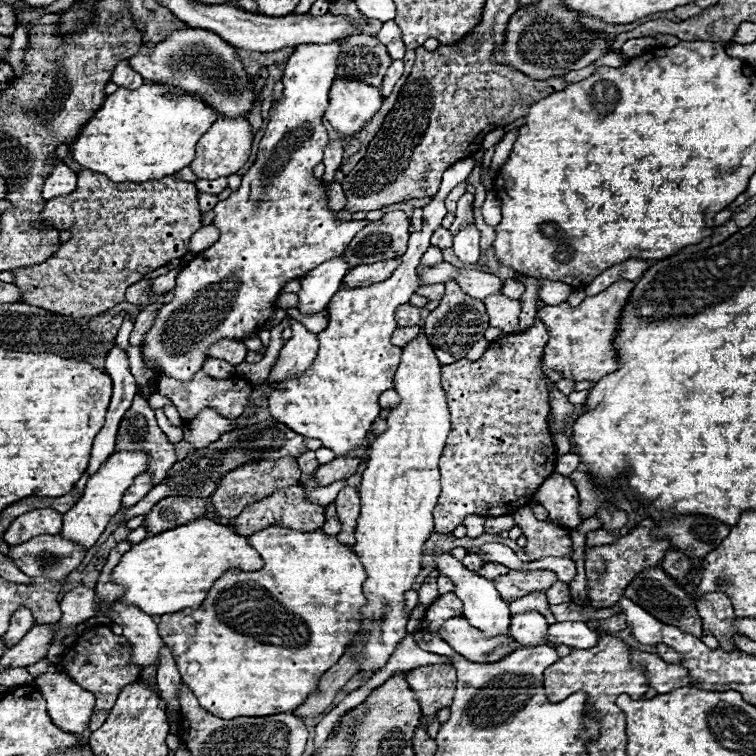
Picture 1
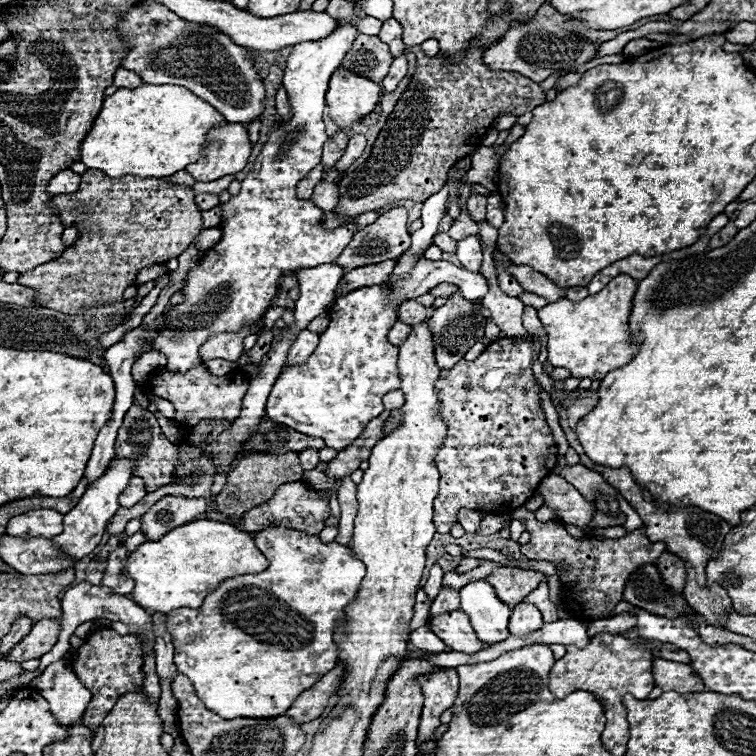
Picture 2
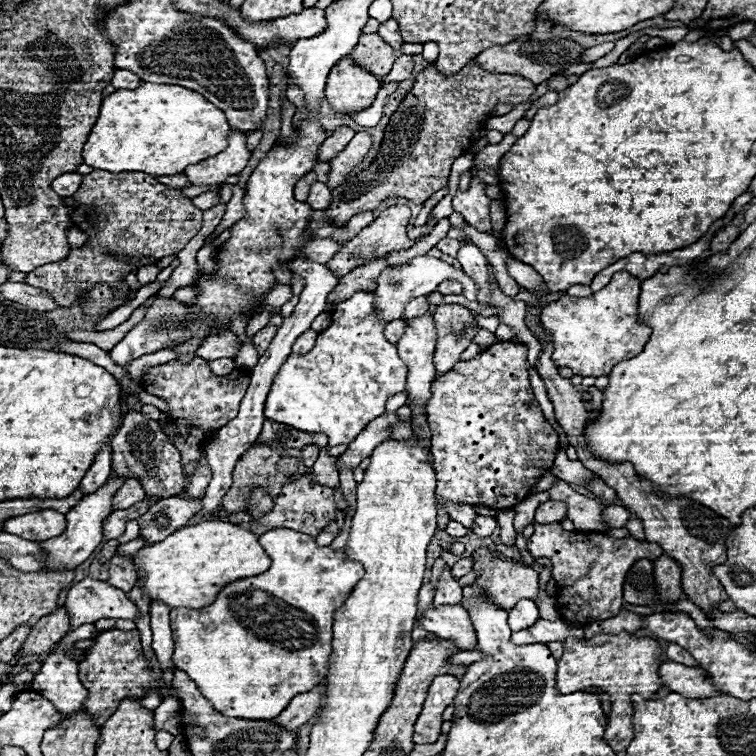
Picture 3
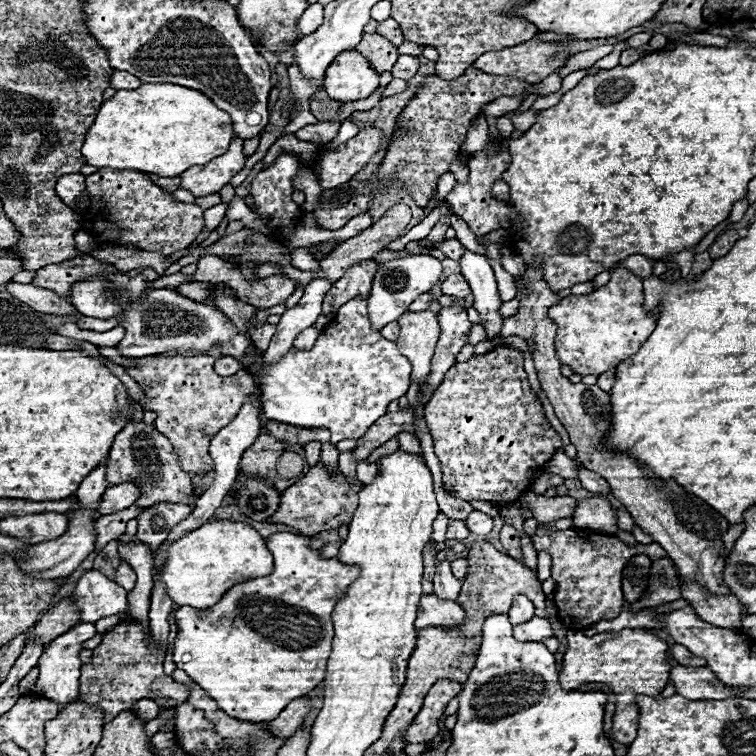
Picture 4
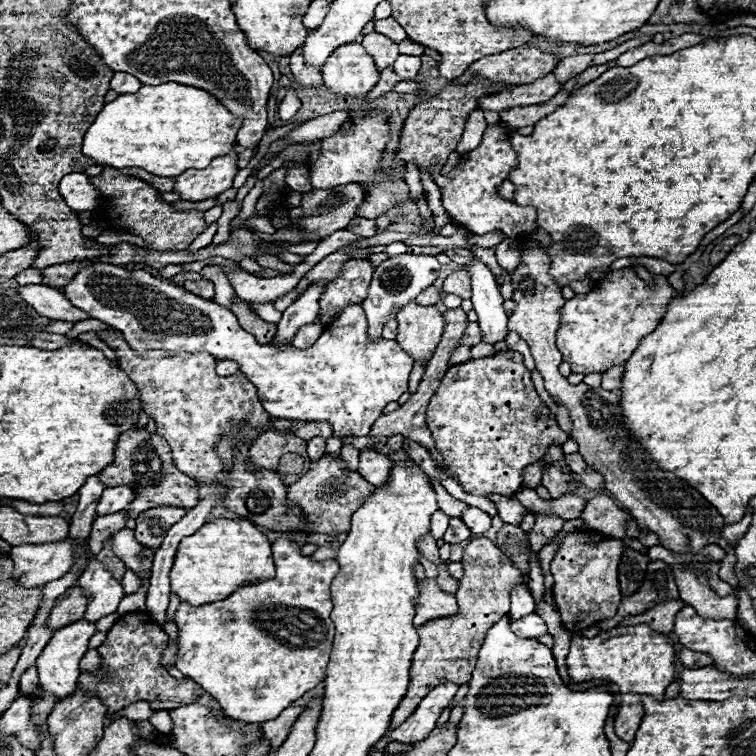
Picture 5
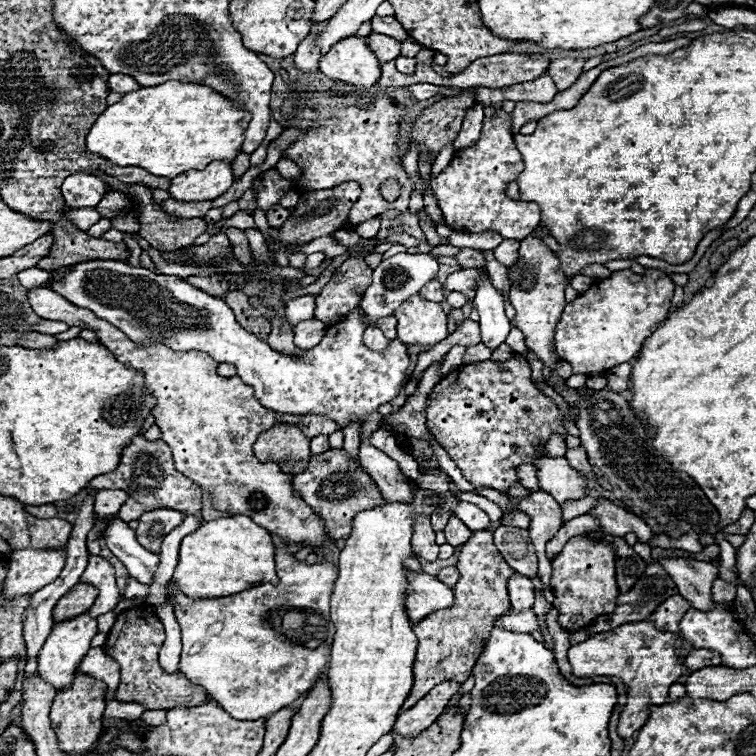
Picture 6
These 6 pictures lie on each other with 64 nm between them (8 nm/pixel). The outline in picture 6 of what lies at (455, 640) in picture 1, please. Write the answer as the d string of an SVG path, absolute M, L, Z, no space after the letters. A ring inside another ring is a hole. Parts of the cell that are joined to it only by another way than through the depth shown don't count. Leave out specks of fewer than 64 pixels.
M408 570L408 584L412 592L406 600L406 608L412 624L418 624L422 618L454 604L452 588L442 584L436 576L416 574Z

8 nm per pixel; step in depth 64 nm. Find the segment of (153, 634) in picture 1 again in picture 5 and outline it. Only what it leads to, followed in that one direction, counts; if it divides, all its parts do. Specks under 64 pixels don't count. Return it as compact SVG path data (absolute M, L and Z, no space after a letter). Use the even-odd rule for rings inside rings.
M98 560L90 562L90 566L78 578L78 586L84 592L88 592L90 602L86 606L84 620L90 620L90 622L96 622L102 616L114 614L118 610L118 604L126 596L120 582L116 582Z

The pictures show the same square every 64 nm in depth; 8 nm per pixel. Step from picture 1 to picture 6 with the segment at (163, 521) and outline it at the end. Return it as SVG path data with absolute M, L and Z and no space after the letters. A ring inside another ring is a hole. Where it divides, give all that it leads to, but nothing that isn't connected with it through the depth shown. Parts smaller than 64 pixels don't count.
M158 508L142 514L138 518L138 528L136 528L138 542L148 550L158 552L162 546L162 538L172 528L176 528L184 520L184 516L186 516L184 512L170 510L170 508Z

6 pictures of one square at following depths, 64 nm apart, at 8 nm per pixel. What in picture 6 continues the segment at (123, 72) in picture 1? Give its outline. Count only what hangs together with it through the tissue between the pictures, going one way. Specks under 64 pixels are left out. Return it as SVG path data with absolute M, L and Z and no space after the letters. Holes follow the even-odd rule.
M112 74L108 80L108 86L112 92L120 92L120 94L136 92L140 88L140 84L132 76L126 76L126 74Z

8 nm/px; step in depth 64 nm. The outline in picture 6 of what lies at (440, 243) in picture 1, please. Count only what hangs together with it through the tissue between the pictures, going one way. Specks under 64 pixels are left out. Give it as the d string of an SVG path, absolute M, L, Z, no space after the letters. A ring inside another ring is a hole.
M462 248L454 258L458 260L458 264L462 268L484 268L486 266L482 252L474 250L474 248Z

